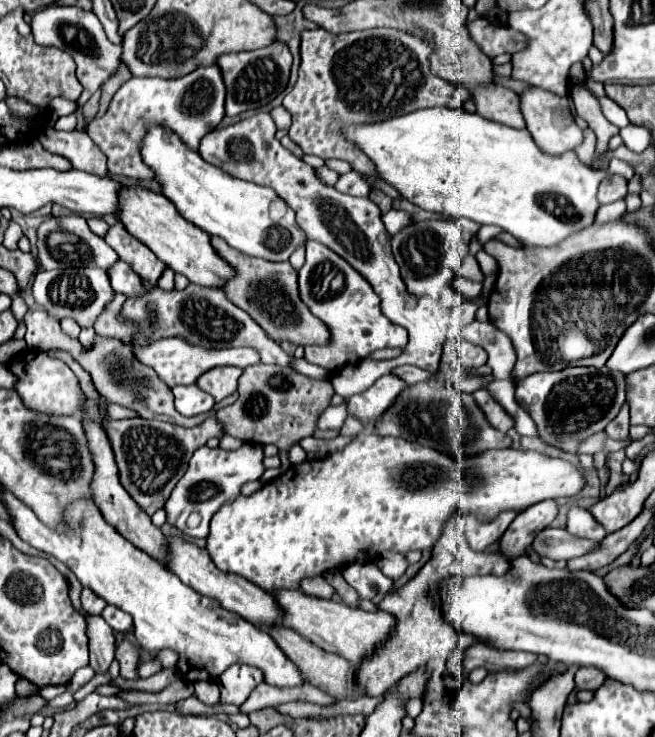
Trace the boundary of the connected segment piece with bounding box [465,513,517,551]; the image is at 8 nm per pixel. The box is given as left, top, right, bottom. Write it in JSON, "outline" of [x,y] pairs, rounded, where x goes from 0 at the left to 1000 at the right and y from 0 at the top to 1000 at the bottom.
{"outline":[[[762,696],[756,707],[734,710],[728,701],[713,701],[710,729],[722,748],[740,748],[747,739],[759,737],[762,729],[771,723],[777,710],[789,701],[789,696]]]}

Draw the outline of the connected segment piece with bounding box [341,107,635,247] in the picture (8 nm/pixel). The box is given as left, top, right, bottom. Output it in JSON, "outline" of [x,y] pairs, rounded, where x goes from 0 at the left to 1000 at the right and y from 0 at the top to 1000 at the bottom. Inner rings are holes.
{"outline":[[[637,148],[585,167],[524,172],[521,183],[530,191],[539,191],[539,197],[566,216],[576,237],[631,278],[679,294],[713,294],[731,305],[762,305],[808,335],[850,332],[866,319],[905,305],[915,284],[915,248],[934,235],[953,239],[956,244],[969,237],[960,223],[940,214],[933,216],[927,231],[905,232],[902,227],[890,224],[875,205],[853,213],[829,208],[805,175],[780,175],[774,170],[737,161],[728,153],[713,153],[710,148]]]}

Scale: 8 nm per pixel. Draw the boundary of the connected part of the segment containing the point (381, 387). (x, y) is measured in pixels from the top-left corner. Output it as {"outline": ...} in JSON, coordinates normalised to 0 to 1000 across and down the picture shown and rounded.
{"outline":[[[585,509],[560,531],[533,539],[533,563],[548,566],[554,577],[566,577],[585,563],[585,558],[603,544],[603,539],[618,525],[621,520],[609,512]]]}

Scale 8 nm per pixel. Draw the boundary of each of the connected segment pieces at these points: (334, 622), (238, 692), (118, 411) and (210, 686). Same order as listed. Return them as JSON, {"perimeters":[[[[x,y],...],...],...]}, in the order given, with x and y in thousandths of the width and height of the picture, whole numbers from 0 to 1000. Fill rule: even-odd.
{"perimeters":[[[[456,799],[423,802],[420,818],[432,829],[429,845],[435,851],[453,853],[456,862],[463,862],[466,867],[472,867],[475,872],[487,875],[490,881],[496,881],[502,886],[521,889],[524,894],[536,897],[536,902],[551,900],[554,891],[560,891],[560,886],[566,886],[579,872],[585,872],[603,848],[600,834],[594,834],[588,829],[542,826],[542,824],[527,821],[524,815],[466,807]]],[[[359,900],[359,902],[347,905],[347,910],[328,927],[337,935],[340,954],[368,957],[383,943],[383,938],[395,927],[402,927],[402,910],[395,910],[392,905],[383,905],[383,902]]],[[[166,550],[166,566],[169,569],[197,569],[197,566],[209,566],[209,560],[203,560],[194,552],[182,552],[182,550]]],[[[301,924],[298,927],[298,943],[310,951],[310,954],[334,954],[334,935],[328,927],[322,924]]]]}

